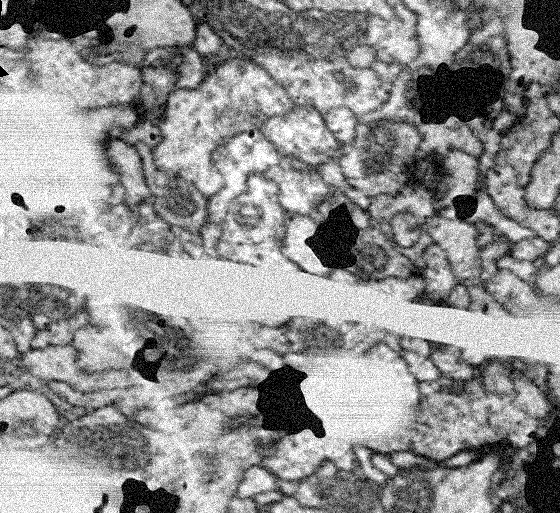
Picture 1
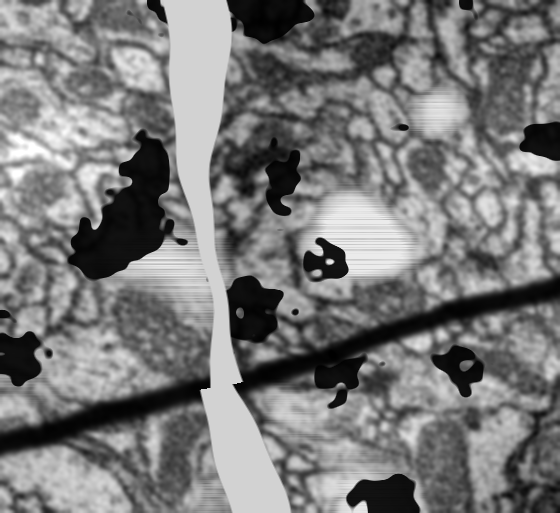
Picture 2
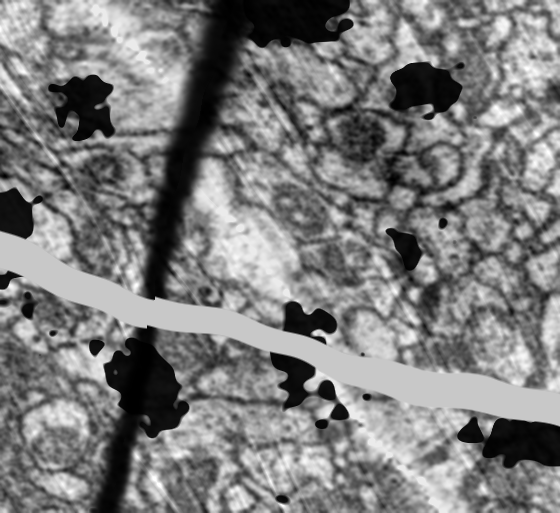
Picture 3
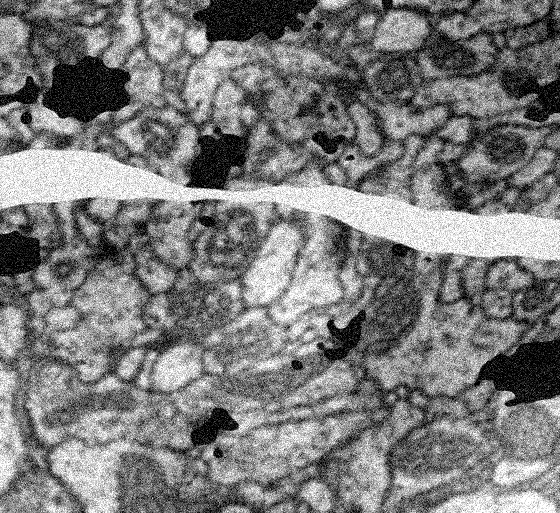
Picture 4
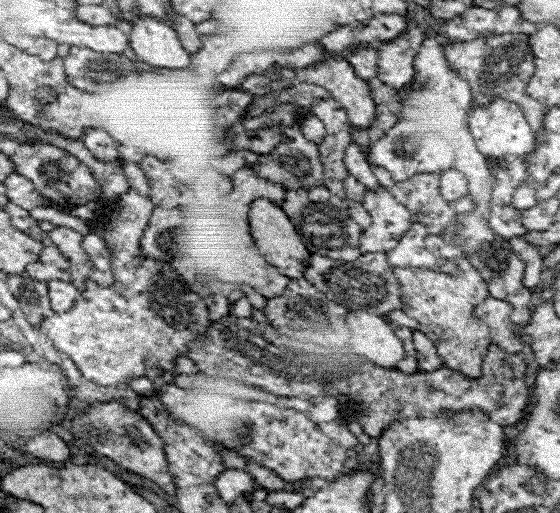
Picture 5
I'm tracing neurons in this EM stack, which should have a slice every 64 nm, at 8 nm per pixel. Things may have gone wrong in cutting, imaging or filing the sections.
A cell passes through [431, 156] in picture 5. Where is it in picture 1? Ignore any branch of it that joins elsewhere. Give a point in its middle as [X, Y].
[378, 163]

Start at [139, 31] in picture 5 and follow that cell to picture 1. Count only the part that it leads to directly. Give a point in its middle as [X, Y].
[165, 23]

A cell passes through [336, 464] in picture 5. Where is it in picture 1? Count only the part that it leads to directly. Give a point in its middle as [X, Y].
[295, 456]

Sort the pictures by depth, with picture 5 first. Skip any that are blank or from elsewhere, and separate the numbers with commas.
5, 4, 2, 3, 1

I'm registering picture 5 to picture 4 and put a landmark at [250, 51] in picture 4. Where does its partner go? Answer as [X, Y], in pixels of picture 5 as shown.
[311, 78]

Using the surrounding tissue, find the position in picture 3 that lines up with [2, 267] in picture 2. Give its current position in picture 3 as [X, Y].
[73, 245]

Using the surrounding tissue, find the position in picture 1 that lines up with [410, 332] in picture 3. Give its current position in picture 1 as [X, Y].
[420, 367]

